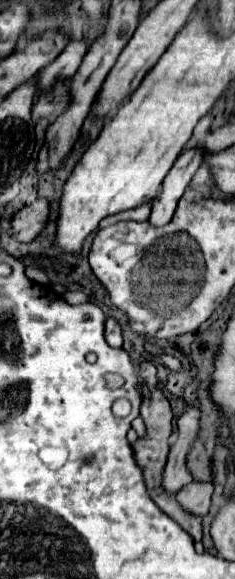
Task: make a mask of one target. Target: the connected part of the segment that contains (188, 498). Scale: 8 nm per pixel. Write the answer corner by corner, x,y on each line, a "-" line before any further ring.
190,482
184,488
180,488
180,492
176,494
176,500
180,502
182,508
194,512
196,516
204,516
208,514
210,508
210,496
212,496
212,482

